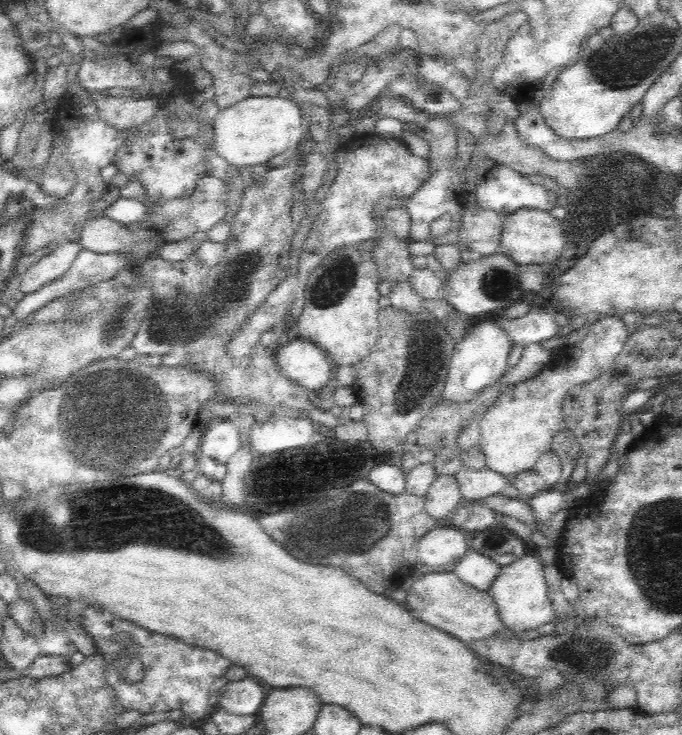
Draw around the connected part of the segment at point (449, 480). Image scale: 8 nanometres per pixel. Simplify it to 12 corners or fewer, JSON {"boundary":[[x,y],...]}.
{"boundary":[[436,475],[425,497],[434,520],[448,518],[461,500],[455,475]]}

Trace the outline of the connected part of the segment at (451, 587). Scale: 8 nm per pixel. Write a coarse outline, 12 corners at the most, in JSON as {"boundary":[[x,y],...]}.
{"boundary":[[453,572],[413,580],[414,618],[468,644],[502,629],[488,591]]}

